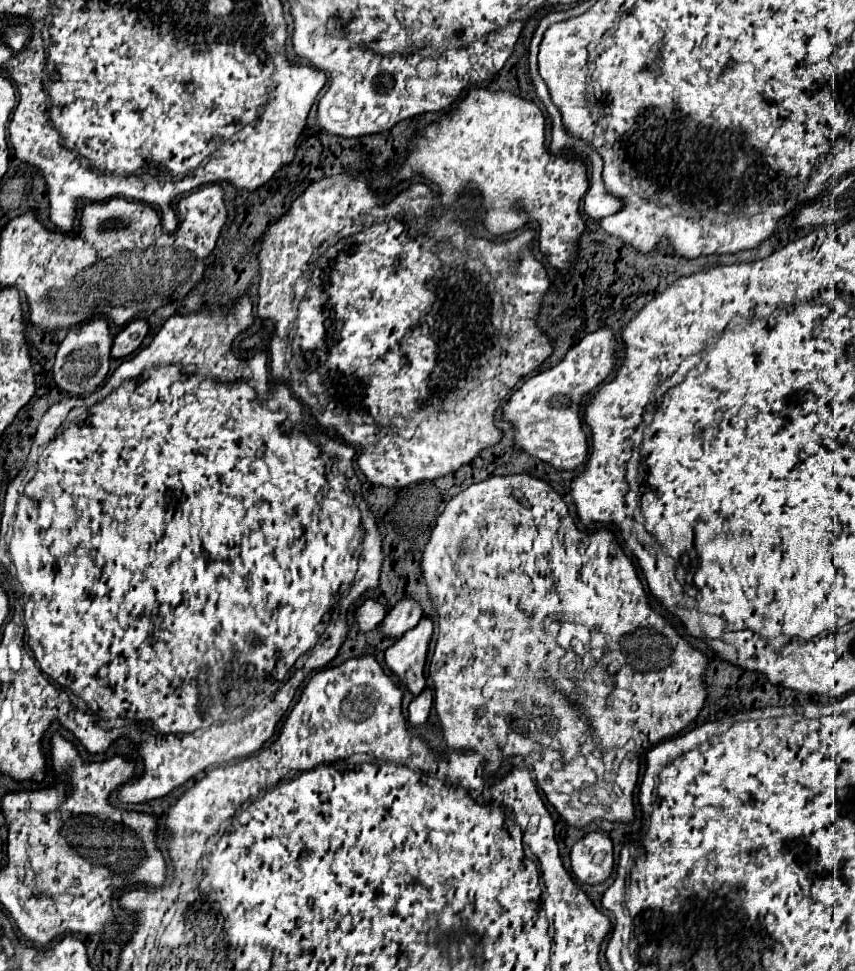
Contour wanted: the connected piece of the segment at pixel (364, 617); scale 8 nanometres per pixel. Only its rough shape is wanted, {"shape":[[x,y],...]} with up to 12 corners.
{"shape":[[365,600],[355,618],[361,632],[375,630],[387,616],[377,600]]}

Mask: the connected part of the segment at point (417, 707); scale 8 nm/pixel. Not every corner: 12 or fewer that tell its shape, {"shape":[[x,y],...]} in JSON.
{"shape":[[425,688],[409,704],[409,722],[425,724],[433,706],[433,692]]}

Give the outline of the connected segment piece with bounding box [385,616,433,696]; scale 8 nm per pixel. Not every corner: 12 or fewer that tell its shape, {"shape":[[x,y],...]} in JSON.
{"shape":[[421,622],[385,650],[385,664],[417,696],[433,622]]}

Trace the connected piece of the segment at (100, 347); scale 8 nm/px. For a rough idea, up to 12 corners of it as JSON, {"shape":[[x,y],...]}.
{"shape":[[105,318],[71,328],[59,344],[59,390],[87,396],[105,380]]}

